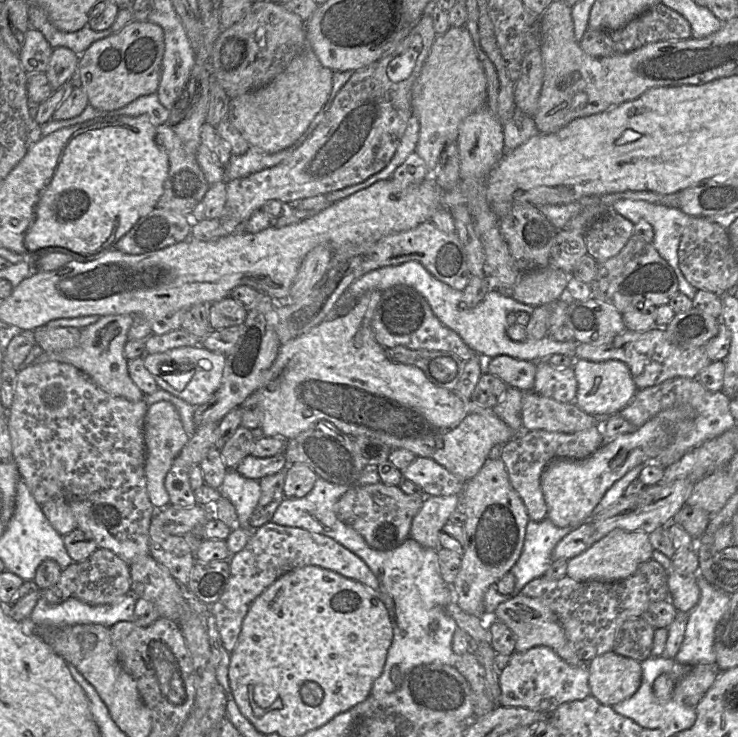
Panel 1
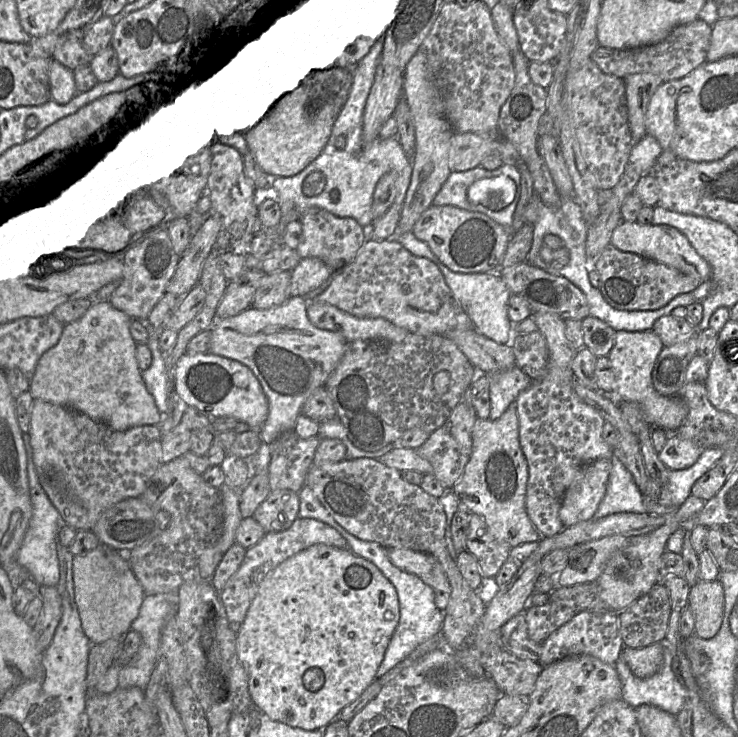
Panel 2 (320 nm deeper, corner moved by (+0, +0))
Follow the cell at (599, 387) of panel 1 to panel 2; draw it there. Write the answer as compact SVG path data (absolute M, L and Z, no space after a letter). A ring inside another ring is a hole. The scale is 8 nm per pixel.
M621 330L616 332L615 344L607 357L615 372L615 396L621 400L637 403L650 426L675 432L685 421L688 406L677 395L659 394L652 384L652 370L663 347L661 339L652 330L644 332Z

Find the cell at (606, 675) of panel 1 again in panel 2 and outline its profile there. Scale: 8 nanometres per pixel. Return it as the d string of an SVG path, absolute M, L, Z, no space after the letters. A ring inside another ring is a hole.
M657 642L640 648L623 647L622 654L631 672L638 678L649 678L662 667L664 644Z

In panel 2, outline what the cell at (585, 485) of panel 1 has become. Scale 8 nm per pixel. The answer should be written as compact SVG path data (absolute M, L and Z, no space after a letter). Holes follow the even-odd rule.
M611 459L596 460L581 468L562 499L559 518L564 527L594 518L606 493L611 469Z

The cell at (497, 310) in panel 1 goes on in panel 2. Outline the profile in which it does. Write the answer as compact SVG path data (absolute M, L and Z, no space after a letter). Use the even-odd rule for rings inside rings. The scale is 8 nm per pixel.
M412 231L402 234L398 240L413 255L427 258L439 268L453 297L469 316L479 333L498 344L512 346L512 340L516 336L515 325L510 321L507 312L508 300L512 293L498 273L454 272L435 256L425 242L417 239Z

